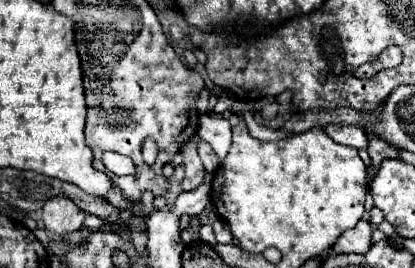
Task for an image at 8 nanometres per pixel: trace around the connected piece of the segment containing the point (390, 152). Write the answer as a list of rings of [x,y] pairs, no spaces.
[[[369,134],[369,148],[367,148],[367,150],[369,150],[369,156],[371,156],[375,168],[379,168],[379,164],[381,164],[385,158],[399,158],[395,146],[387,144],[385,140],[381,140],[381,138],[373,136],[373,134]]]

